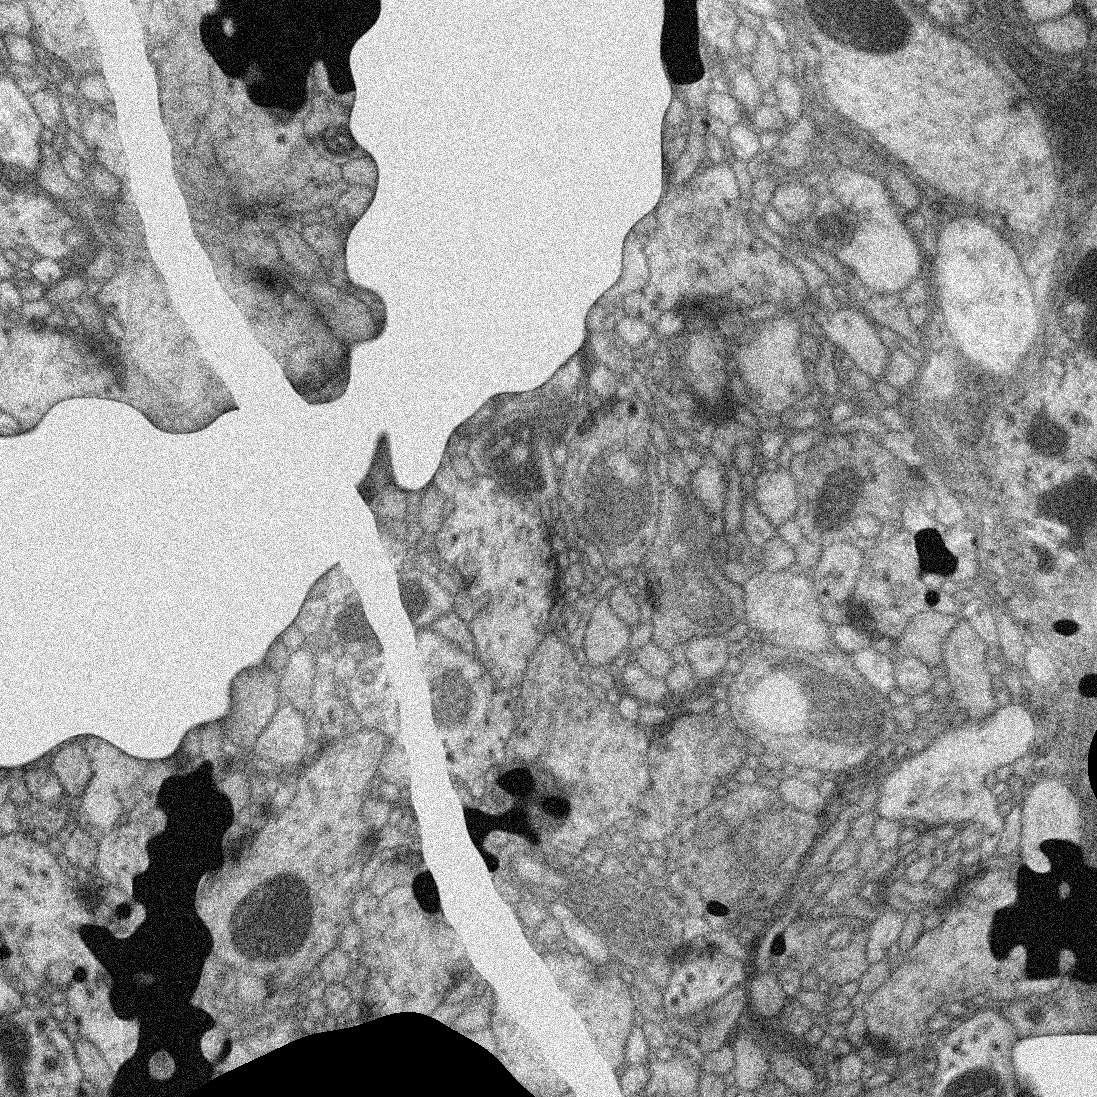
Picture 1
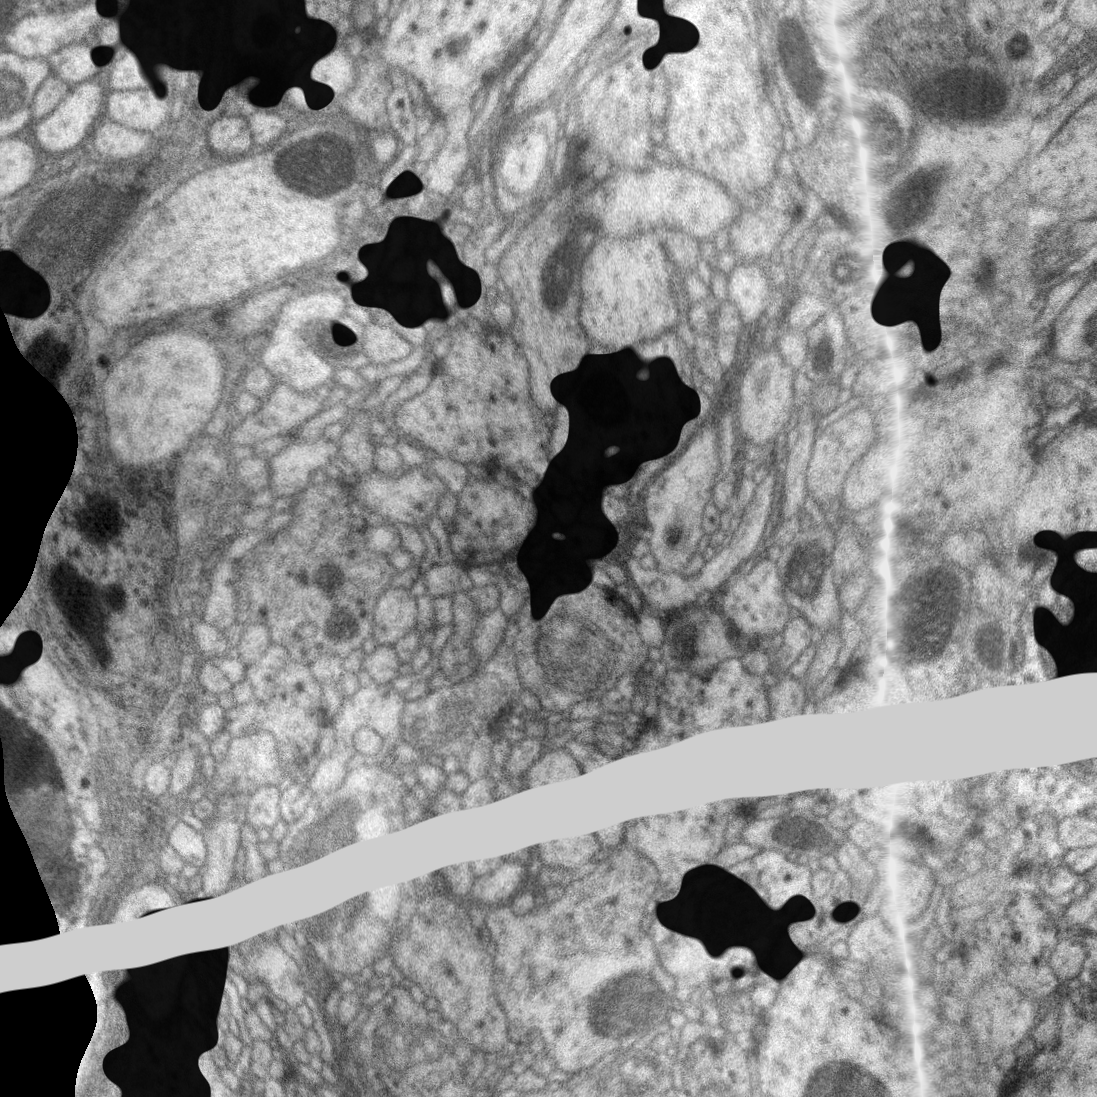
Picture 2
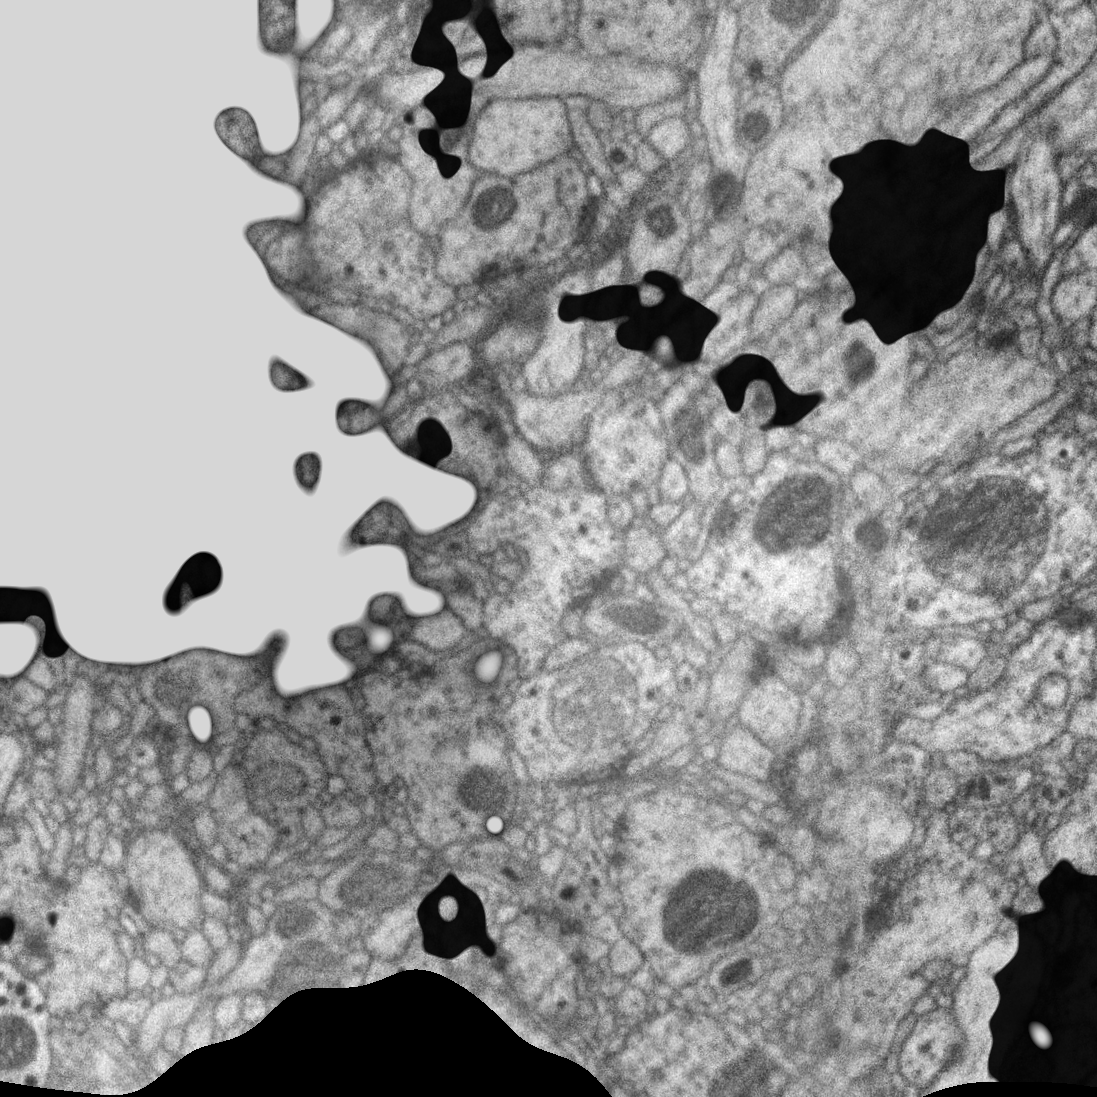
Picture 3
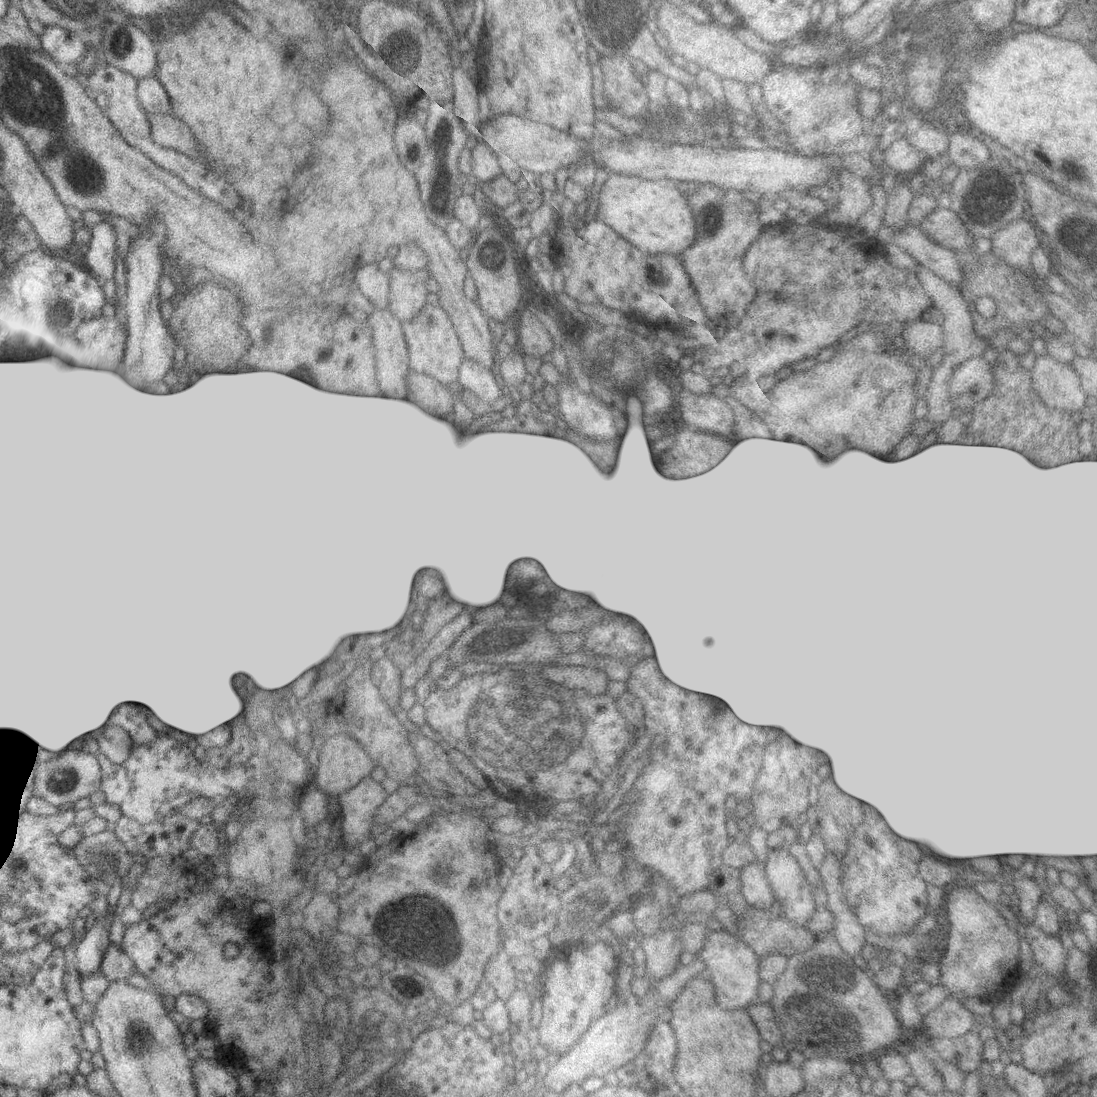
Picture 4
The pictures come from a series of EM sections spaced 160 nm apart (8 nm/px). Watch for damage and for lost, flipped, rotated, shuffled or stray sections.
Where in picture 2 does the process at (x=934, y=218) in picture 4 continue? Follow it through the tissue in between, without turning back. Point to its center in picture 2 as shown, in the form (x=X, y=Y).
(x=382, y=343)

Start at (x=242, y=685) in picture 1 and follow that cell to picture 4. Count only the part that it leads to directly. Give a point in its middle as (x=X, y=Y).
(x=342, y=763)

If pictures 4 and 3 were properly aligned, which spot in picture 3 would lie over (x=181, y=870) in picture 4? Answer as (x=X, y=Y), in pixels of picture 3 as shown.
(x=963, y=827)

